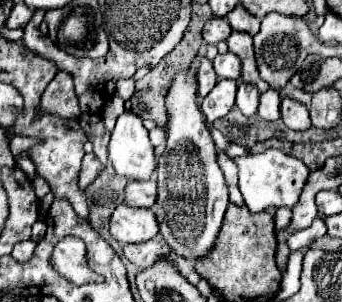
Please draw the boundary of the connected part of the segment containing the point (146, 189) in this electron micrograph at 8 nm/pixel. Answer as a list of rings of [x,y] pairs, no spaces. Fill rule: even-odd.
[[[128,181],[124,187],[124,203],[130,207],[152,207],[156,201],[156,181]]]

